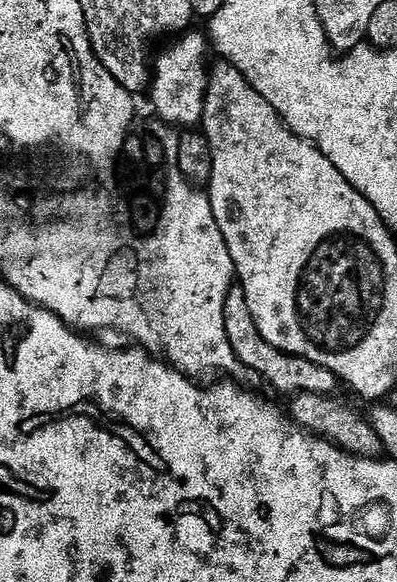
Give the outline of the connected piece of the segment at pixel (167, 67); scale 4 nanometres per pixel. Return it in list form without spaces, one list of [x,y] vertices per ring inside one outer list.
[[[188,30],[153,60],[153,75],[149,85],[149,97],[155,112],[167,124],[176,124],[179,130],[191,130],[203,119],[205,94],[207,93],[208,69],[203,69],[203,59],[209,52],[209,40],[196,30]]]

